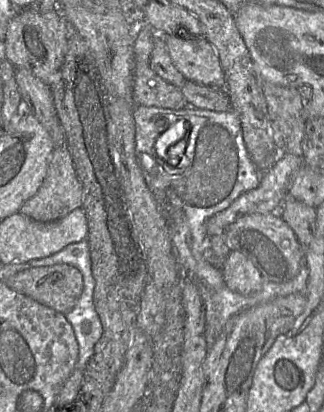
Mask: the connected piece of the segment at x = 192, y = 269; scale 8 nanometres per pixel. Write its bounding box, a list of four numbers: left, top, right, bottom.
[133,104,308,347]

